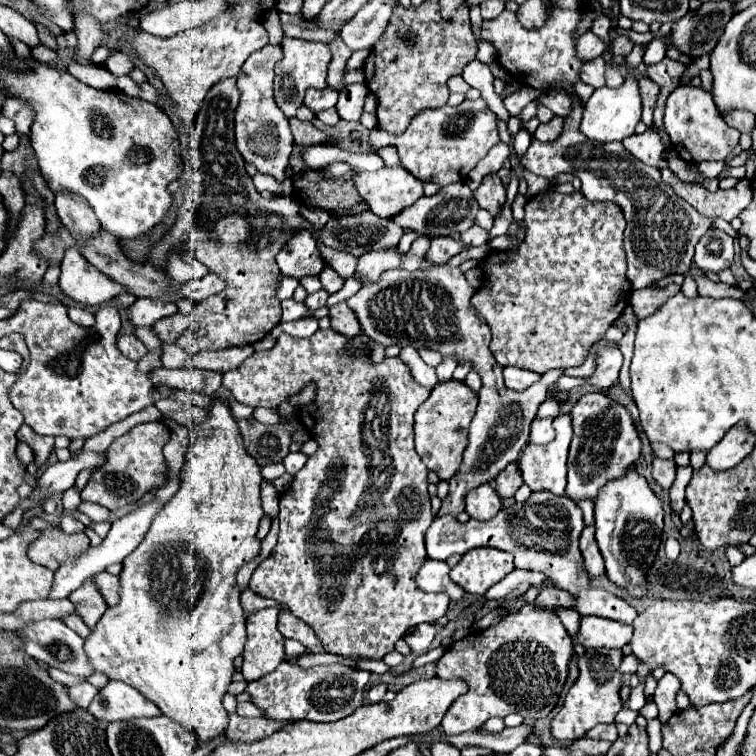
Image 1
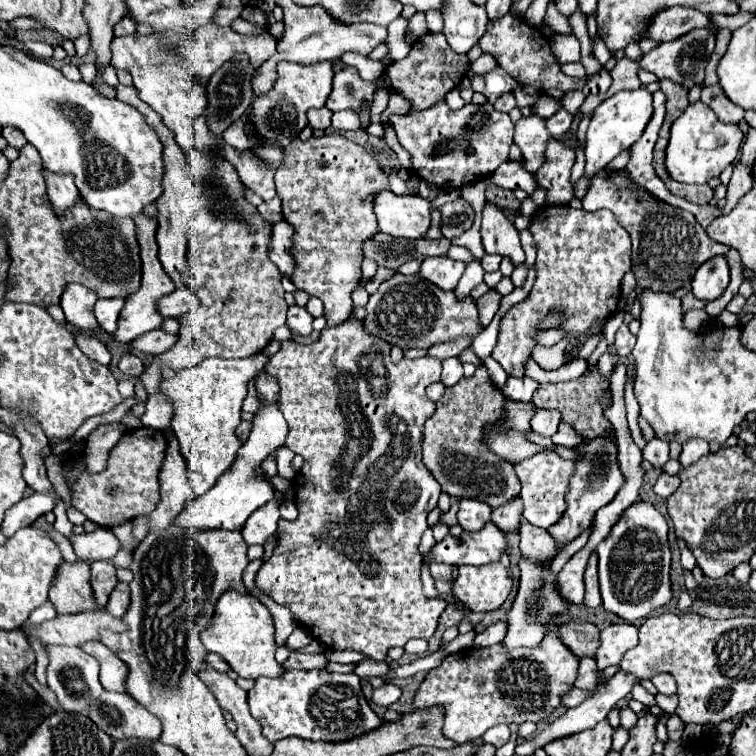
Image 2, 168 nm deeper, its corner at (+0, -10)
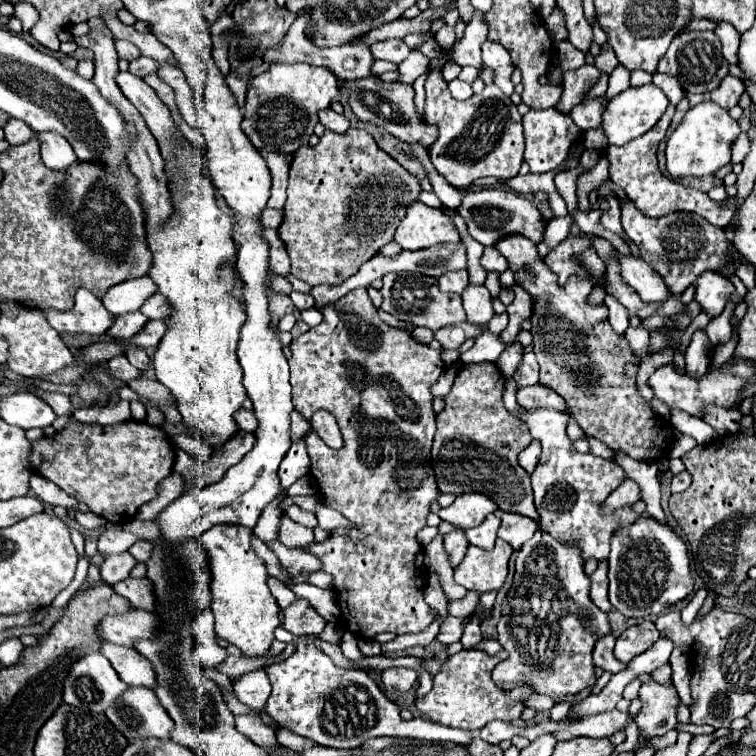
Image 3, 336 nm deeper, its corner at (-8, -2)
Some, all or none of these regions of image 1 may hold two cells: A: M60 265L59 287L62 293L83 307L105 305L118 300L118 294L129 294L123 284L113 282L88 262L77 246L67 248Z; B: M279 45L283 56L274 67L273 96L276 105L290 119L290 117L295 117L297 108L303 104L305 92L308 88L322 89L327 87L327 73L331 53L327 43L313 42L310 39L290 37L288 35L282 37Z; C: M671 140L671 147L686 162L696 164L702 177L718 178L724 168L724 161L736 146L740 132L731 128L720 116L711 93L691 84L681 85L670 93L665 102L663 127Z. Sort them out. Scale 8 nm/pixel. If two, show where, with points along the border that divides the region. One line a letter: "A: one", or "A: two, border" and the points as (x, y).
A: one
B: one
C: two, border (723, 161), (707, 159), (695, 163)

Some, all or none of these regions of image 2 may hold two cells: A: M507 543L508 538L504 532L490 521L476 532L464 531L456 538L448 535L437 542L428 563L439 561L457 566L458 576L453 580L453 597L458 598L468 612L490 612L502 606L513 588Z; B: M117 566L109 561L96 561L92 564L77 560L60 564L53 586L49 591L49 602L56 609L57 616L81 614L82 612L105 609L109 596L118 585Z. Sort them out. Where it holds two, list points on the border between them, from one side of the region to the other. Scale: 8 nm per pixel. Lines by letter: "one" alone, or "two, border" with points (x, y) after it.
A: two, border (507, 552), (504, 552), (496, 560), (478, 566), (469, 564), (457, 566)
B: two, border (90, 564), (89, 583), (92, 588), (93, 598), (98, 607)

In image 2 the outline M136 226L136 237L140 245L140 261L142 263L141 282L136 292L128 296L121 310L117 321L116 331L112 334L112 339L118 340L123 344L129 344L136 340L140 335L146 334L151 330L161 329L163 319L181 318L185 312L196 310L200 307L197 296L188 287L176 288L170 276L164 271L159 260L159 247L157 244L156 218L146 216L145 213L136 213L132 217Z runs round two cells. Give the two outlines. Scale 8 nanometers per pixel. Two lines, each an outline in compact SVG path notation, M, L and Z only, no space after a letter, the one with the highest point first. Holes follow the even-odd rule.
M141 212L136 213L132 217L132 221L135 222L136 237L138 237L140 245L142 276L140 286L136 289L136 292L125 298L124 309L120 312L116 331L112 334L112 339L118 340L118 342L122 342L123 344L129 344L132 340L136 340L140 335L146 334L151 330L161 329L163 316L160 316L160 313L156 309L157 301L162 296L170 295L176 288L159 260L159 247L157 244L158 223L156 218L146 216L145 213Z
M188 287L175 288L170 295L160 297L156 304L156 309L163 319L179 319L185 312L196 310L199 307L200 301Z

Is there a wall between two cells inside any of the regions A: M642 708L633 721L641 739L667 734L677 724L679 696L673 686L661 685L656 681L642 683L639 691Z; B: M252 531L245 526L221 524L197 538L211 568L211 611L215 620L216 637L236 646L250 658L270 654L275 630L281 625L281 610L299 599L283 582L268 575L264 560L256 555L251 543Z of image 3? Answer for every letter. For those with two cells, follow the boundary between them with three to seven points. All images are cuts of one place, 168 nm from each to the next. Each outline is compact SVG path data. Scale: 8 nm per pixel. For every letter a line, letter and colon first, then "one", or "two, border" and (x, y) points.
A: one
B: two, border (269, 575), (265, 582), (269, 592), (281, 609)

